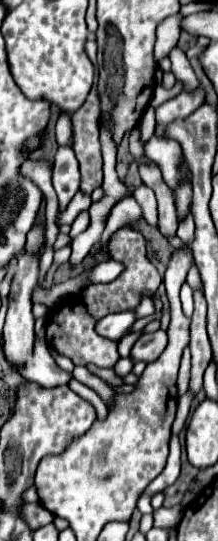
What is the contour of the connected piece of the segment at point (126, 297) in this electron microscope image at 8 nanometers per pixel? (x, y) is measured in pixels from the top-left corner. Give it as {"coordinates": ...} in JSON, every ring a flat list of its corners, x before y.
{"coordinates":[[129,225,117,229,111,239,109,239,109,257,123,263,123,273,111,281,111,283,105,283,105,285,91,285,87,289,81,291,81,301,83,305,87,307,87,311,93,315,93,317,105,317,109,313,117,313,117,311,125,311,125,309,131,309,131,307,137,307,139,301,141,301,141,291,143,289,153,289,157,291,159,283,161,283,161,277,155,269,155,265,147,259,145,255,145,237,131,229]]}

